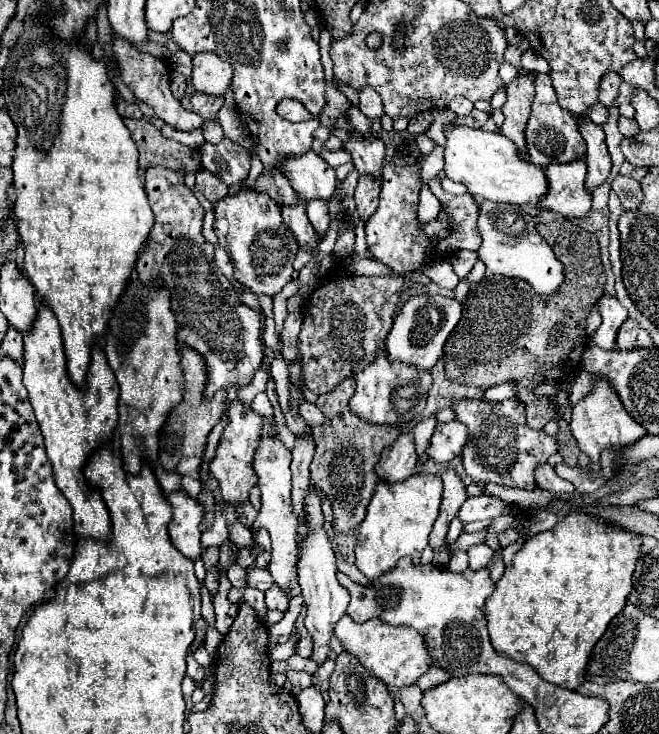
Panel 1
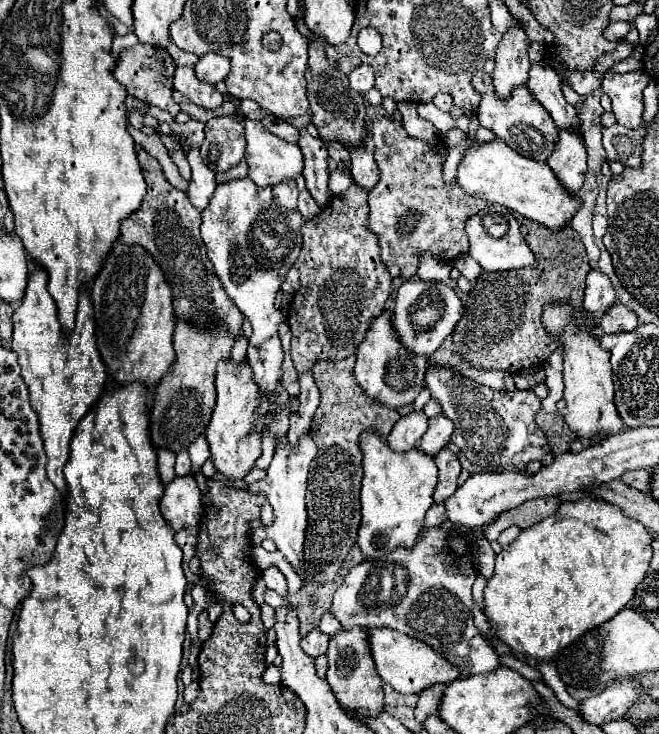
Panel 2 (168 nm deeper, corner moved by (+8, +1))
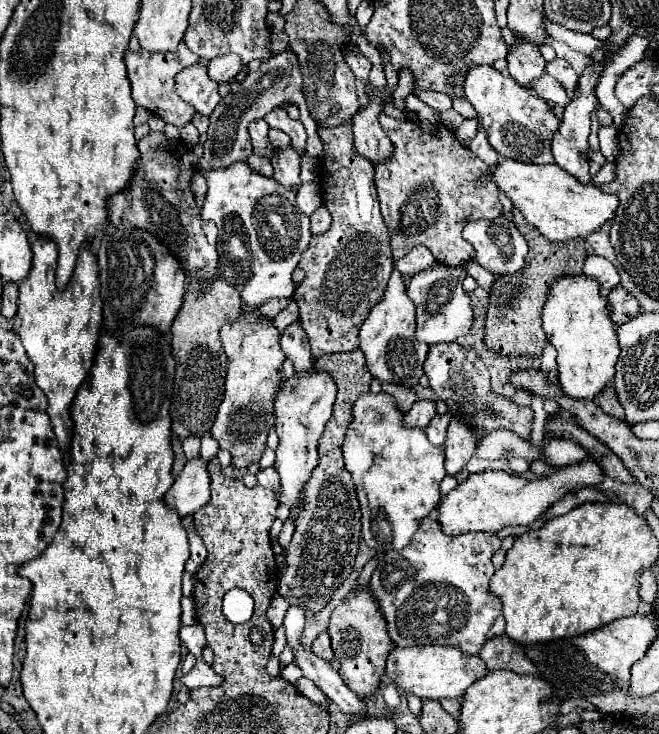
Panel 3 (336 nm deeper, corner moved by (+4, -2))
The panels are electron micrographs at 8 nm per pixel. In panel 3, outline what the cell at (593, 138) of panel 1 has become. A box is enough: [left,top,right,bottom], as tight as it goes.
[501,28,545,86]

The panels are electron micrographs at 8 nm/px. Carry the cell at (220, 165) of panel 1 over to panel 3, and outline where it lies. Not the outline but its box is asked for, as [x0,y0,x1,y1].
[201,52,323,170]

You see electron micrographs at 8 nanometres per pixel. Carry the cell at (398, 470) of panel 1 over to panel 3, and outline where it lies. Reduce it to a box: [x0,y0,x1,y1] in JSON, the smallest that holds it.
[403,400,435,430]

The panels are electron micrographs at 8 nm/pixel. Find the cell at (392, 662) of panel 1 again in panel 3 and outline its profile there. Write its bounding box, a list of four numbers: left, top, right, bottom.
[387,646,487,700]

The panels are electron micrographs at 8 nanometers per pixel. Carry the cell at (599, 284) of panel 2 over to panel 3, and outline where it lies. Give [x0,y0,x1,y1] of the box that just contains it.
[583,256,619,296]

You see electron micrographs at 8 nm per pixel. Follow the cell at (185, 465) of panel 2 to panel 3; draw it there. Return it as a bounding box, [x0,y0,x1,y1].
[183,438,199,460]

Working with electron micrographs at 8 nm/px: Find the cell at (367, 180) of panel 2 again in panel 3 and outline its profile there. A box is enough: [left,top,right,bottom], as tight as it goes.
[353,100,393,162]

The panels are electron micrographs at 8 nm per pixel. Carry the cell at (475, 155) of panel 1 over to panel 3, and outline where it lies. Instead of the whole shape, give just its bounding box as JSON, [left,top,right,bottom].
[481,158,619,242]

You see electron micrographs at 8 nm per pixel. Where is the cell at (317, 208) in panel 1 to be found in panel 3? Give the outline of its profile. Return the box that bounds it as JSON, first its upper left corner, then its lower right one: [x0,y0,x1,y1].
[297,184,321,216]

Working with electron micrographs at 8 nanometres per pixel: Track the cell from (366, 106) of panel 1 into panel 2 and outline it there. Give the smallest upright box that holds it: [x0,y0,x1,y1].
[349,65,373,93]

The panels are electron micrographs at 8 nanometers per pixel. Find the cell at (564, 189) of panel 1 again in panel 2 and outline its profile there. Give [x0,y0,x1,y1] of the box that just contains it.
[547,129,587,193]

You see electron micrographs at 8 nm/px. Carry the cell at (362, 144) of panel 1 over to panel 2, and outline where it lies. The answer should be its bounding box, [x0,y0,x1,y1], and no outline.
[305,37,365,147]

